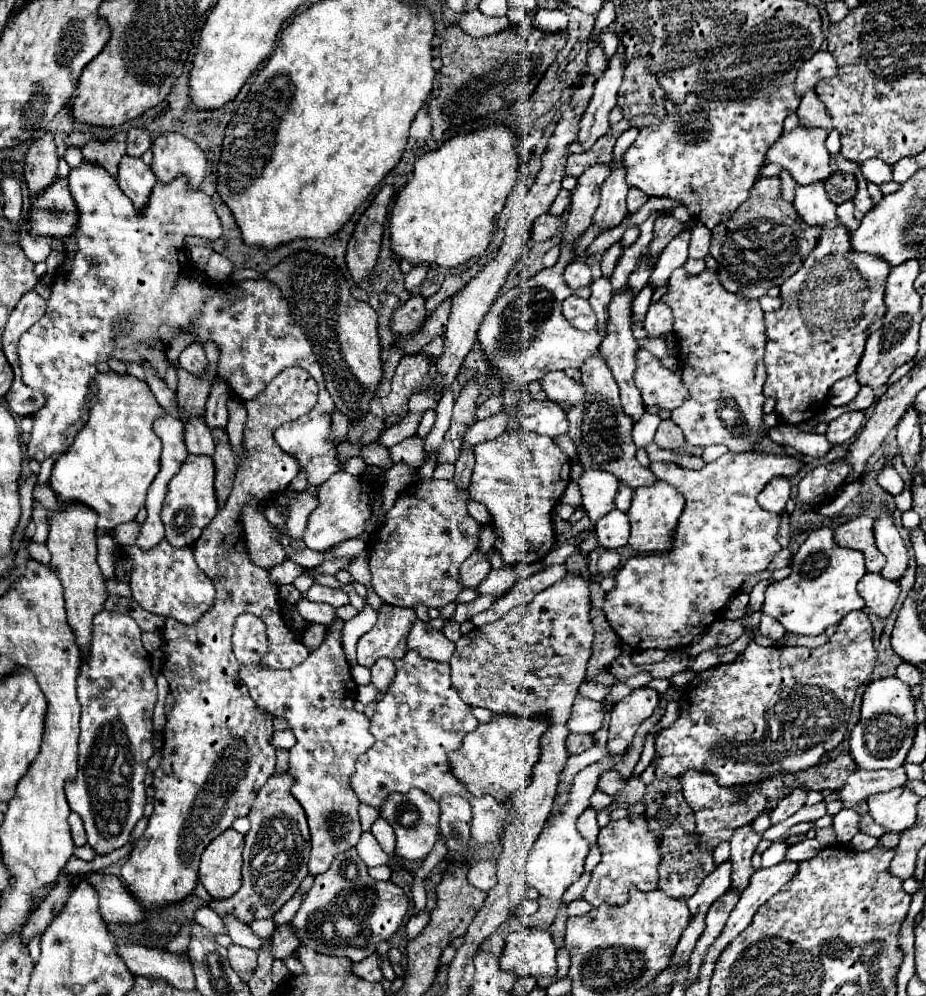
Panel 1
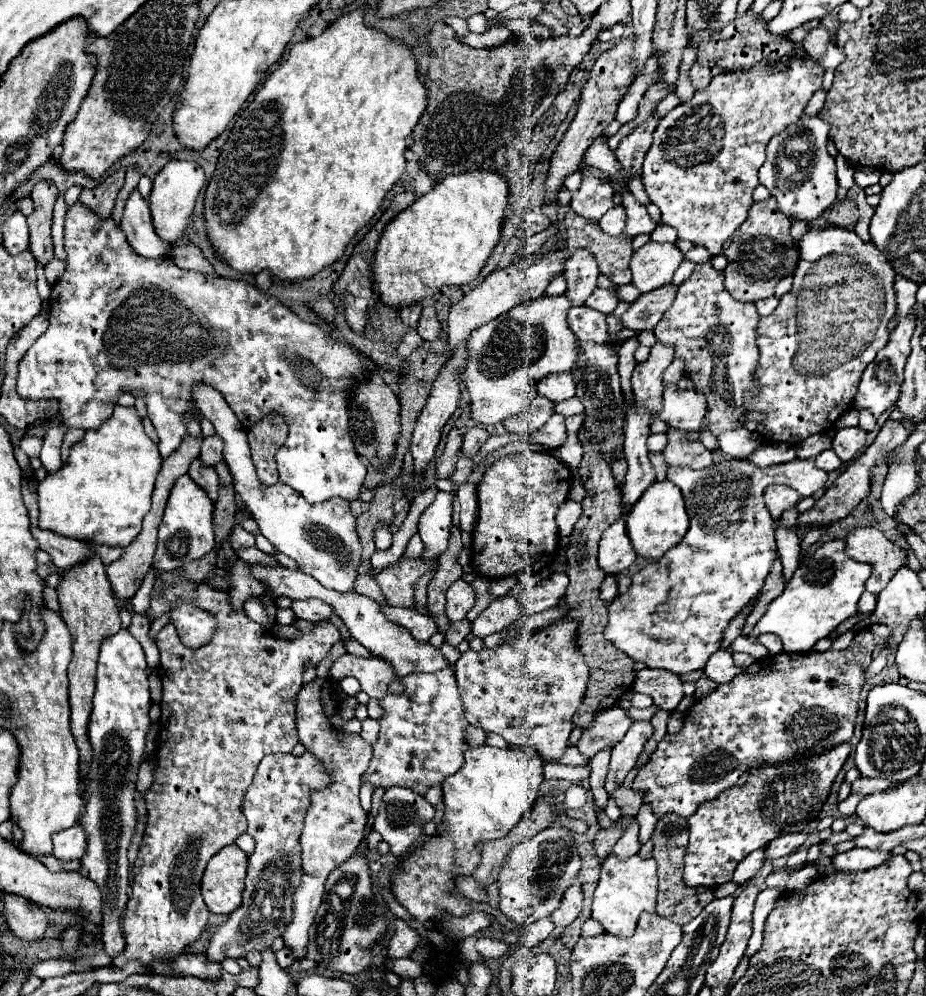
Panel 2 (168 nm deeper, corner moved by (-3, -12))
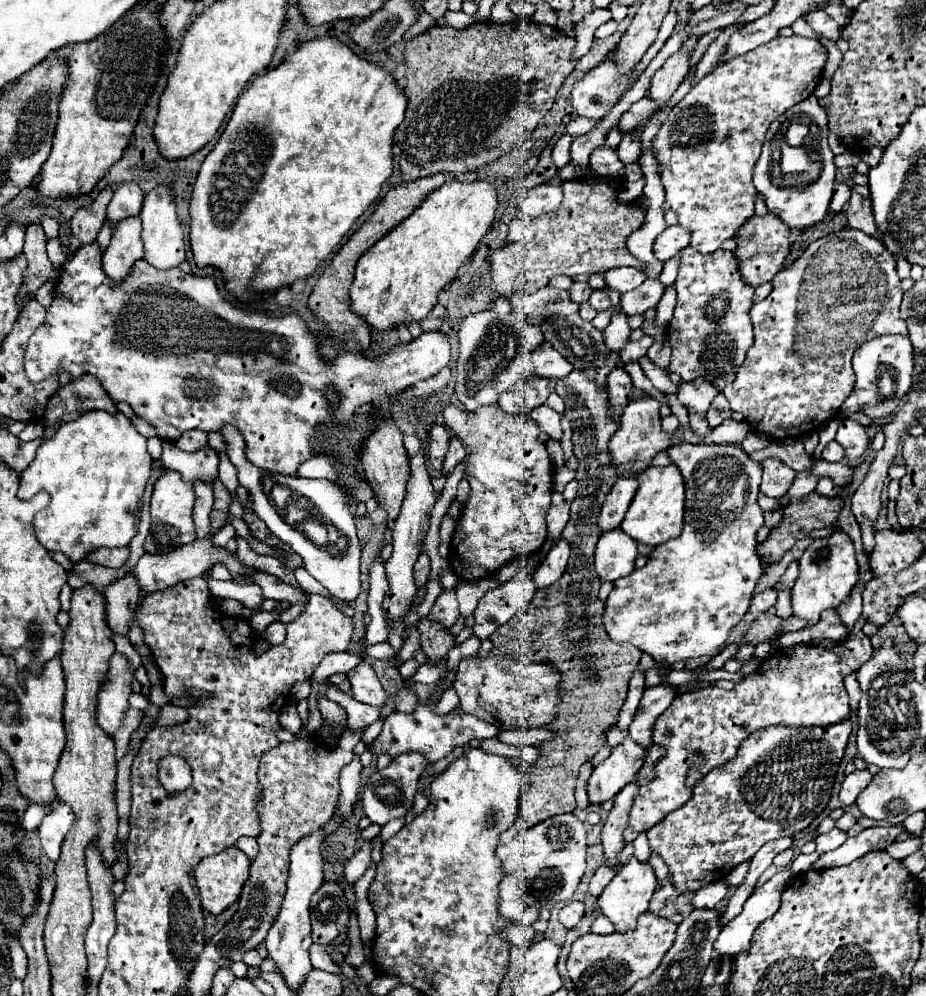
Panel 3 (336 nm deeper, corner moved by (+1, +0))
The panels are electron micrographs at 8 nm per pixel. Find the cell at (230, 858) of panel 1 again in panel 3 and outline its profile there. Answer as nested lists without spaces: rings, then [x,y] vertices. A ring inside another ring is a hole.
[[[228,846],[226,850],[222,850],[216,856],[206,856],[196,866],[196,886],[200,890],[202,908],[212,912],[212,914],[220,914],[232,902],[236,902],[238,896],[240,896],[242,884],[248,878],[248,866],[250,866],[250,858],[240,848],[236,848],[236,846]]]

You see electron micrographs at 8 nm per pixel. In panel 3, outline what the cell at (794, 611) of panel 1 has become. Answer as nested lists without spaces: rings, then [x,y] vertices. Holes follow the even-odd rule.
[[[836,530],[828,538],[812,540],[812,544],[804,550],[802,558],[798,560],[798,564],[800,564],[800,576],[790,588],[792,616],[806,620],[806,628],[810,628],[820,620],[824,610],[836,608],[848,598],[850,590],[858,580],[858,562],[848,534],[842,530]]]

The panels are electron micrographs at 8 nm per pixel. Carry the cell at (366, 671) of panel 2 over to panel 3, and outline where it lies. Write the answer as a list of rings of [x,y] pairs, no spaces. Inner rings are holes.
[[[362,658],[360,664],[348,672],[348,680],[352,684],[352,696],[356,700],[378,706],[378,708],[384,706],[386,692],[384,692],[380,680],[376,678],[372,664],[368,664],[366,658]]]

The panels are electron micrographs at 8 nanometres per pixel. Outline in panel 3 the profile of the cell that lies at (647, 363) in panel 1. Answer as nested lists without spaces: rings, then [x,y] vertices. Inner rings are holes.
[[[704,378],[682,382],[676,392],[676,398],[680,400],[680,404],[690,412],[696,412],[700,418],[706,418],[706,410],[710,408],[710,402],[716,396],[718,396],[718,390]]]

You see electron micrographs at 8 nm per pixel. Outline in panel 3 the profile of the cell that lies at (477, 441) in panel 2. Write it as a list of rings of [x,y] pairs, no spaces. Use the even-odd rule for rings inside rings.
[[[452,438],[450,440],[450,448],[448,448],[448,454],[444,458],[444,466],[442,466],[442,472],[444,474],[450,474],[454,470],[454,466],[466,456],[466,444],[460,440],[460,438]]]

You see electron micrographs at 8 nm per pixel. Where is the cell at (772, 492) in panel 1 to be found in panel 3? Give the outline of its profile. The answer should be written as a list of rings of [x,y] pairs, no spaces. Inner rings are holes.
[[[768,458],[762,462],[762,484],[760,492],[772,498],[784,498],[788,488],[792,486],[796,472],[782,464],[776,458]]]

